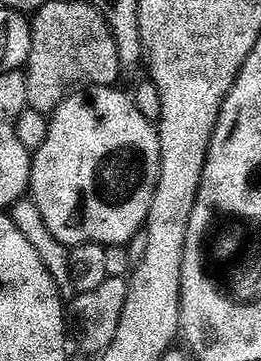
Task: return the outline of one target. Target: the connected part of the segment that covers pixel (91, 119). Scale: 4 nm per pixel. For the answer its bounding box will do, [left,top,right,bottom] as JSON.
[31,86,161,249]

